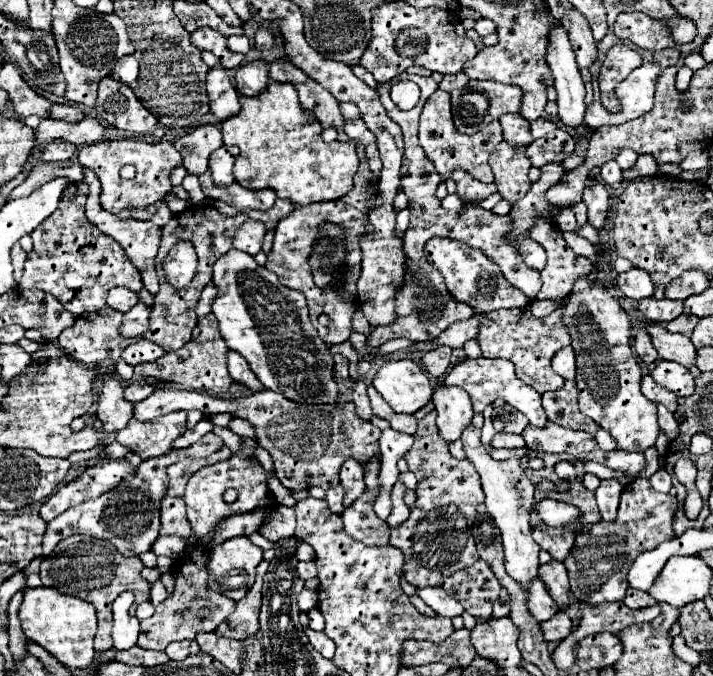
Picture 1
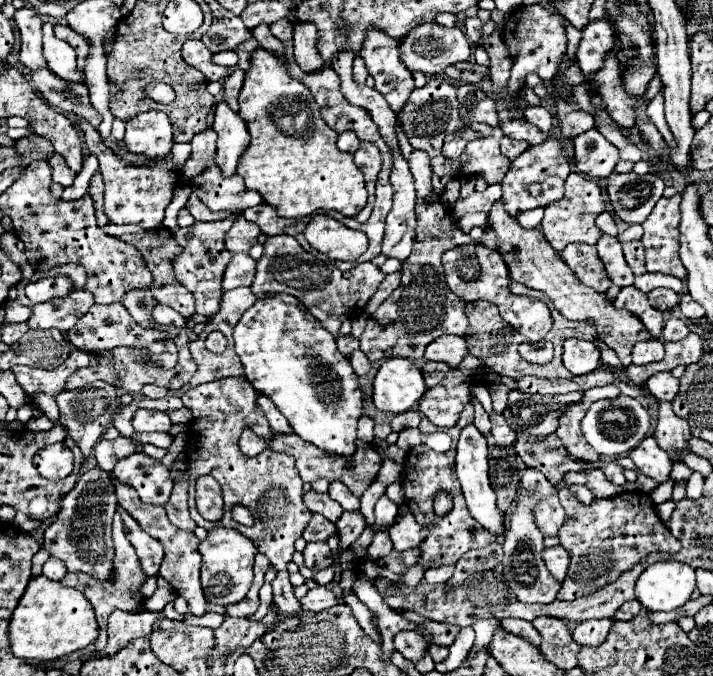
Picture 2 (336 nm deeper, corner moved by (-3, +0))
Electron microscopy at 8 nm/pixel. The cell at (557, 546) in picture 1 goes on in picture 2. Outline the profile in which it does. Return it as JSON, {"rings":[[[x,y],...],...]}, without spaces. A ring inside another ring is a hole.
{"rings":[[[550,496],[536,506],[536,526],[544,536],[558,536],[560,526],[564,524],[564,508],[558,502],[558,496]]]}

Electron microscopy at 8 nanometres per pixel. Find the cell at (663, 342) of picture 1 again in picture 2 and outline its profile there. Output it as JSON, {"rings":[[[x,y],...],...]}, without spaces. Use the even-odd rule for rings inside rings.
{"rings":[[[496,200],[496,204],[490,210],[490,226],[496,230],[498,240],[500,240],[500,252],[502,254],[512,254],[506,256],[510,258],[508,270],[512,280],[518,280],[522,284],[526,284],[528,288],[536,288],[548,294],[548,298],[554,302],[556,310],[562,312],[568,320],[586,320],[590,318],[596,328],[598,328],[598,338],[602,338],[620,358],[620,362],[624,366],[630,366],[630,352],[632,346],[640,340],[652,340],[652,334],[644,328],[642,320],[638,316],[634,316],[628,310],[618,310],[614,306],[614,302],[610,302],[606,298],[604,292],[596,292],[594,288],[582,284],[576,274],[570,270],[568,264],[564,264],[564,260],[558,256],[558,252],[550,246],[550,242],[546,240],[544,232],[540,226],[526,230],[518,224],[518,216],[510,216],[504,210],[502,200]]]}

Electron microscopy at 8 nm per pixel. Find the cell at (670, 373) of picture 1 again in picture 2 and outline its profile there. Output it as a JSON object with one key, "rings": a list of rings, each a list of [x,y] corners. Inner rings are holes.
{"rings":[[[656,372],[646,380],[646,388],[658,400],[672,402],[678,394],[678,378],[674,378],[672,372]]]}

